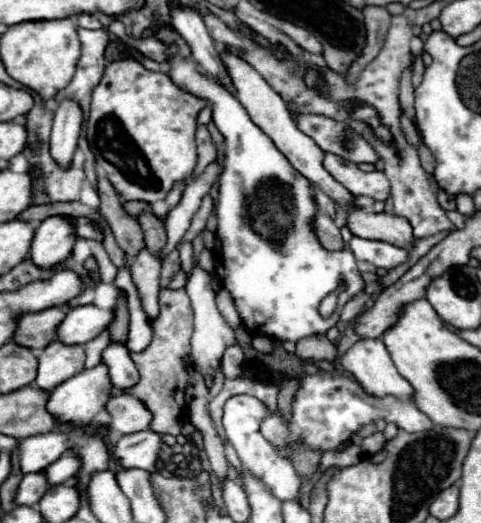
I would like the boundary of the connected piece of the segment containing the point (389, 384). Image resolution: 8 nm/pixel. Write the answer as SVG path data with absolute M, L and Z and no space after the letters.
M378 338L358 340L338 360L348 372L356 376L356 380L366 388L366 392L374 396L390 394L402 400L408 400L412 396L408 380L398 374L394 362L390 360L390 354L386 352L386 346Z

